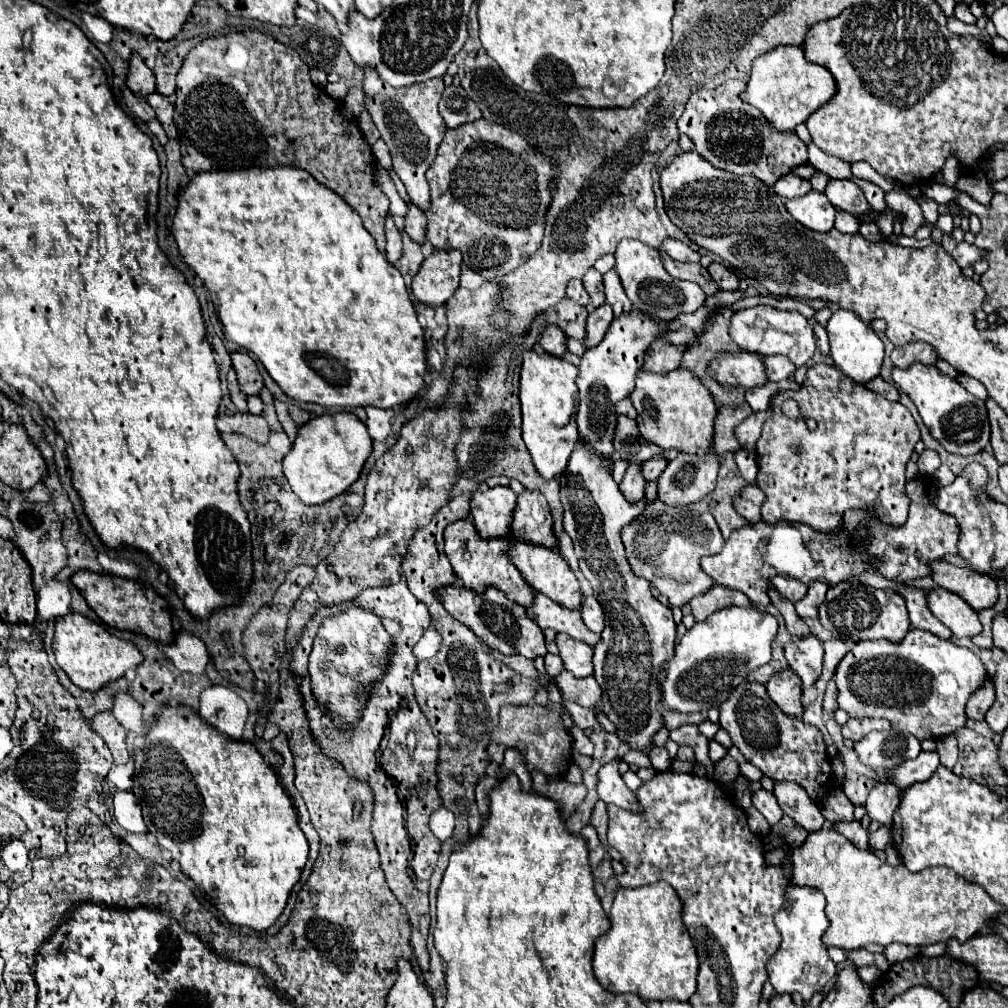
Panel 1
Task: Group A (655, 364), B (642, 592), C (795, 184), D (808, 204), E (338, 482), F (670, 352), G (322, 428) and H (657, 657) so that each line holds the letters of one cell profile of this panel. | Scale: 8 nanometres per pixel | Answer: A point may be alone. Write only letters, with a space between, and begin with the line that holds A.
A F
B H
C
D
E G

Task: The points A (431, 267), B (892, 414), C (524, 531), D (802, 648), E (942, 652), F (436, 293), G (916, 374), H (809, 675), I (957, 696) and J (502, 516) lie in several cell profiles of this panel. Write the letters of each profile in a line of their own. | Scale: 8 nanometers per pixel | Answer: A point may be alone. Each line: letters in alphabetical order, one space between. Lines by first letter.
A F
B
C
D H
E I
G
J

